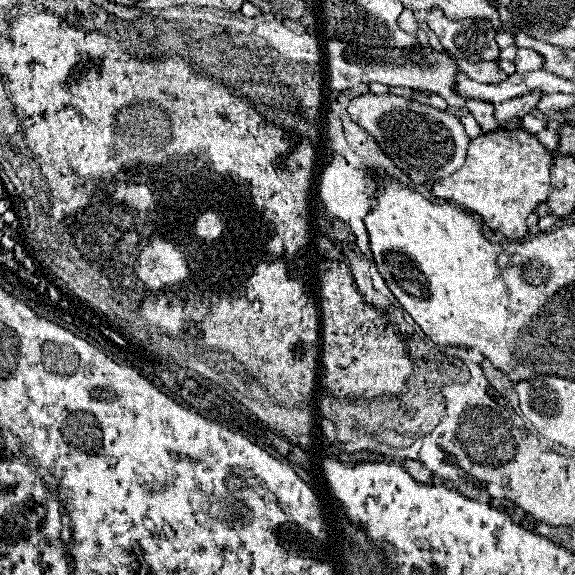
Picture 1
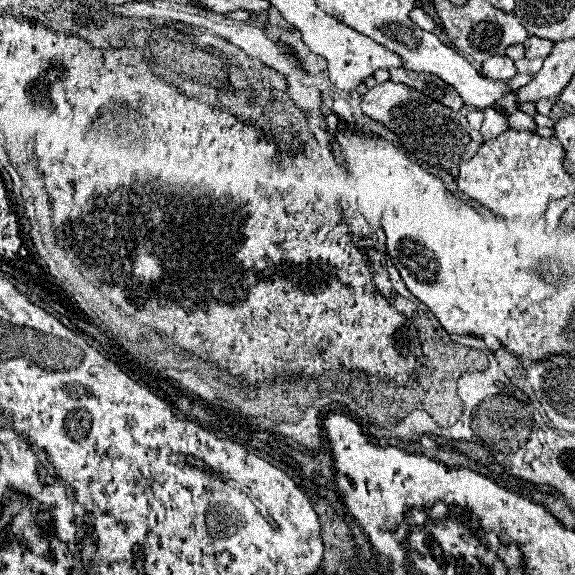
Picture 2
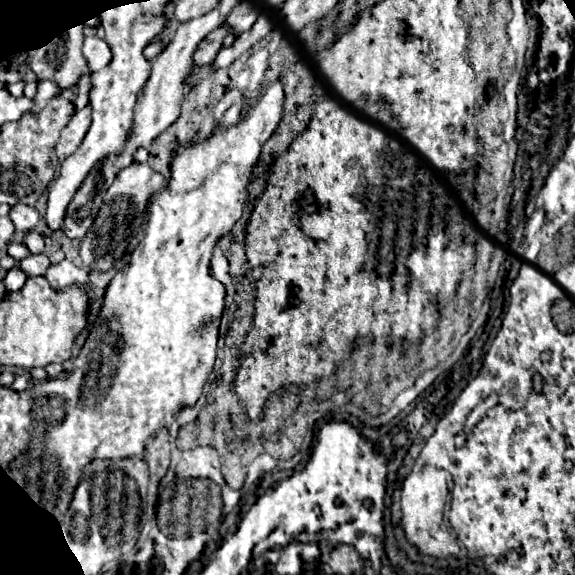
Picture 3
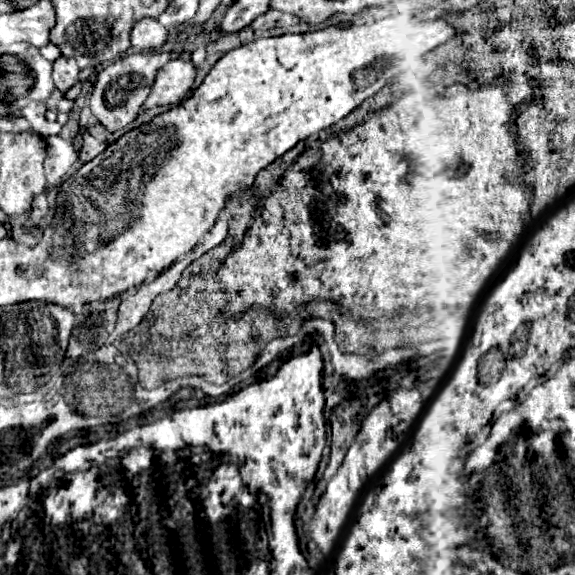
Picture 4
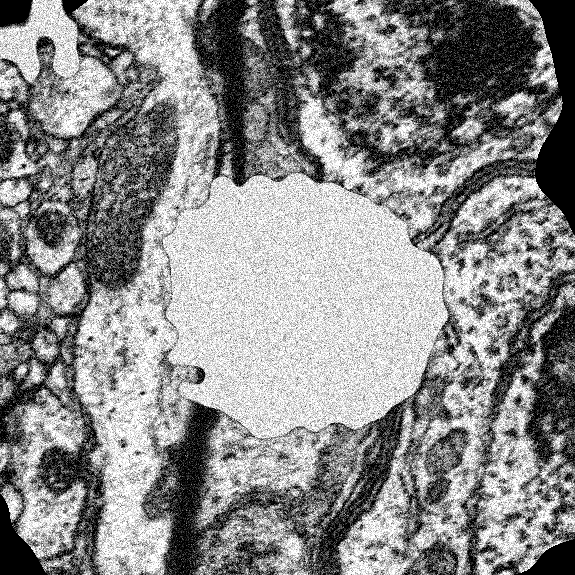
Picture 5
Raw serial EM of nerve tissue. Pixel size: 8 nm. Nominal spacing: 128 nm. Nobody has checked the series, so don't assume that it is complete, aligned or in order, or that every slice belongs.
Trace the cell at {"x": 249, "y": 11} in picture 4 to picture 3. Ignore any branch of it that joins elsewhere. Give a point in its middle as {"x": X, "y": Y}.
{"x": 205, "y": 52}

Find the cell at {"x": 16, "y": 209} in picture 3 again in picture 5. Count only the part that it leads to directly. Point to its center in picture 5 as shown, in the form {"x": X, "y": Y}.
{"x": 14, "y": 190}

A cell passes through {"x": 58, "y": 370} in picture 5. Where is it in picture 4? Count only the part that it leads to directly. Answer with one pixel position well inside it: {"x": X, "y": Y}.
{"x": 271, "y": 19}

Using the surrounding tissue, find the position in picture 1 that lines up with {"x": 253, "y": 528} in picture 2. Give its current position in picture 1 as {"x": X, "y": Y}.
{"x": 271, "y": 523}

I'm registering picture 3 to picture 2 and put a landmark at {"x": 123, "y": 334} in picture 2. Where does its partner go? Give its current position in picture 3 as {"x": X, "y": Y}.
{"x": 496, "y": 267}

